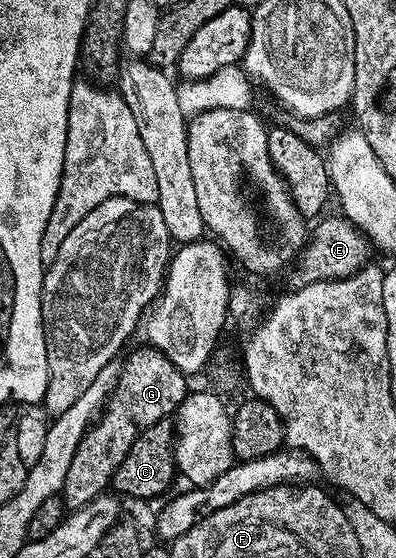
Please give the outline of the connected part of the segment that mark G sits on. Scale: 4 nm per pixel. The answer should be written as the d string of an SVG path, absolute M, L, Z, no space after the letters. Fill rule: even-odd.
M150 347L142 348L133 350L131 354L128 352L122 358L119 377L113 391L107 396L103 412L87 430L81 443L77 443L77 451L69 463L61 494L61 500L68 510L80 509L85 507L85 503L104 496L129 447L133 447L135 440L149 427L158 421L168 420L187 398L189 386L185 374L164 353Z

